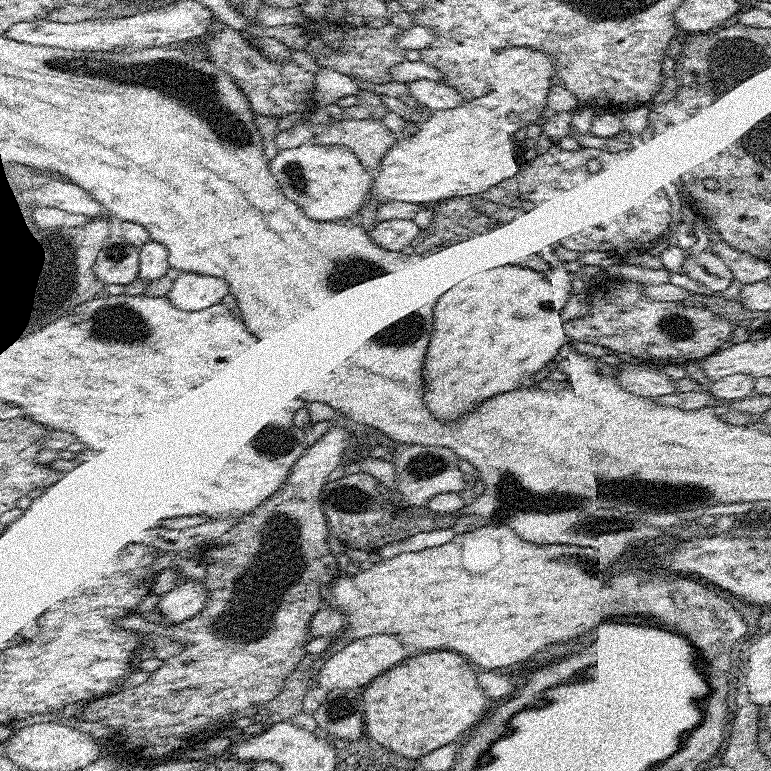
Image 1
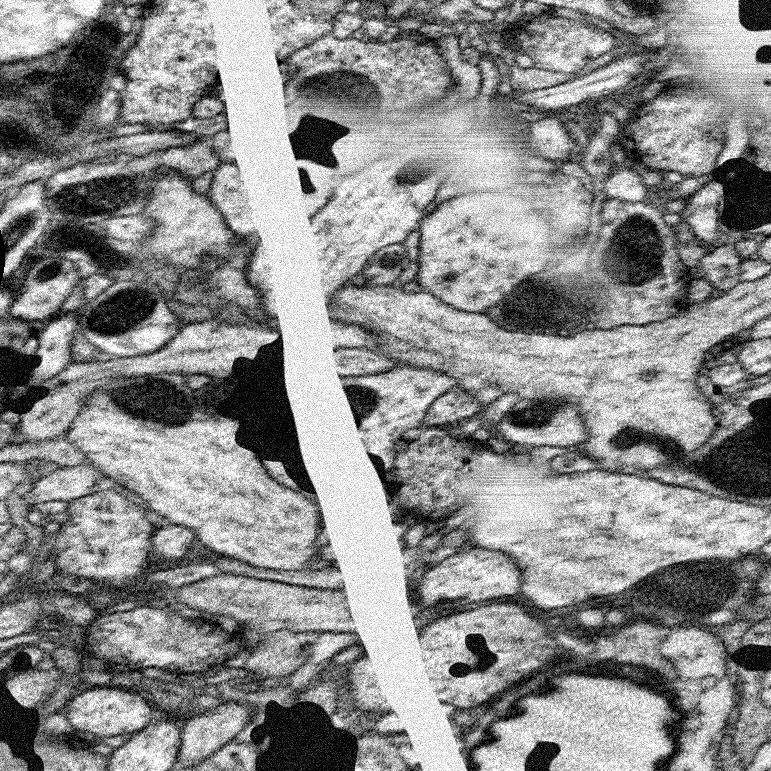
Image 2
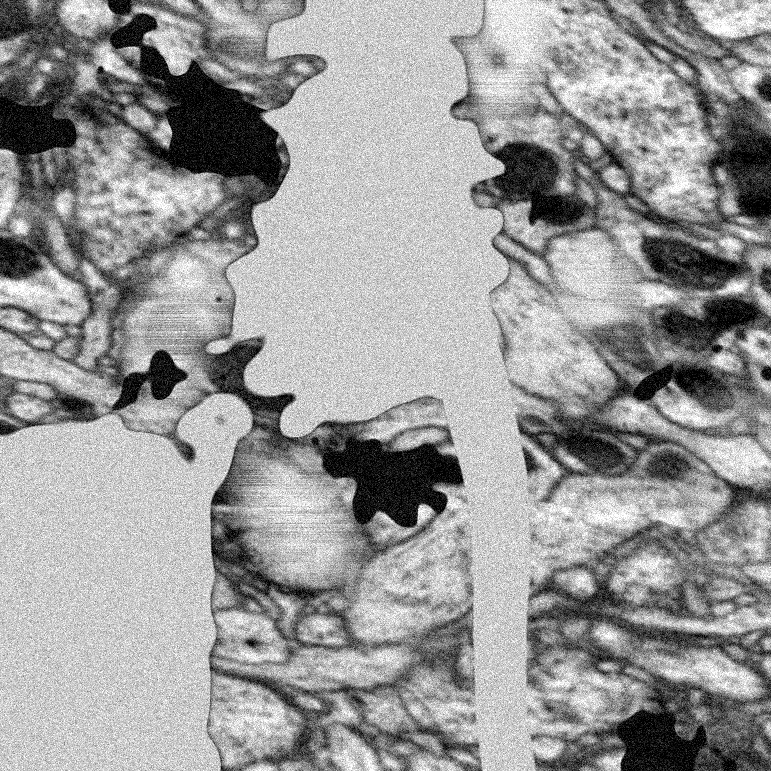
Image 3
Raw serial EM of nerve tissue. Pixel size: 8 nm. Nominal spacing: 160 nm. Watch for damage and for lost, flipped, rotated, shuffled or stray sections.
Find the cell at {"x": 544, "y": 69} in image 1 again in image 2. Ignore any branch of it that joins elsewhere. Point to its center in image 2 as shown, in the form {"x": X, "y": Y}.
{"x": 380, "y": 206}

